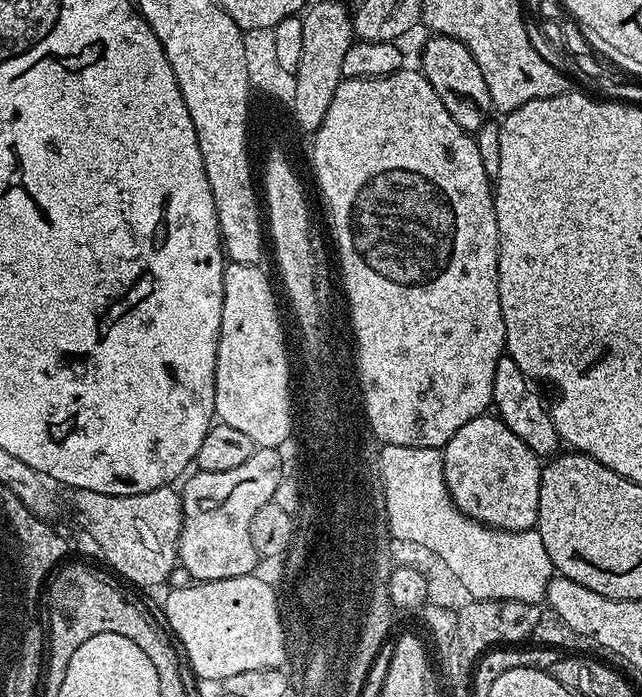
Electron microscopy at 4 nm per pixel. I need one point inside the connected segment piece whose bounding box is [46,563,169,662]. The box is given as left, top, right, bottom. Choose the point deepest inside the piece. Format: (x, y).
(82, 603)

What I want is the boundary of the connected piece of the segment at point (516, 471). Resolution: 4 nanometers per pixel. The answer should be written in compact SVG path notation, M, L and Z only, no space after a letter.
M485 414L466 422L458 434L448 439L442 449L444 457L444 481L457 510L472 520L502 532L526 532L535 529L538 518L538 490L540 489L541 457L536 456L510 426L503 424L499 416Z

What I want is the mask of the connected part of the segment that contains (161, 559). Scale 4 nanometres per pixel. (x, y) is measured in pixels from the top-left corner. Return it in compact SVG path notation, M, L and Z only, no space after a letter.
M165 486L133 496L79 490L71 493L77 518L96 539L105 562L117 572L117 577L125 576L140 588L152 588L169 579L178 564L178 542L182 530L182 502L180 492L174 489Z

